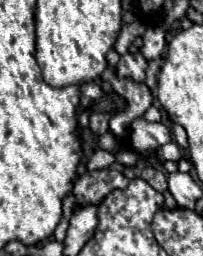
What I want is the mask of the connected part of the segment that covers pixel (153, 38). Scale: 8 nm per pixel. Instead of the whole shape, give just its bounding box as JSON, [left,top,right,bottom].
[142,26,166,59]

